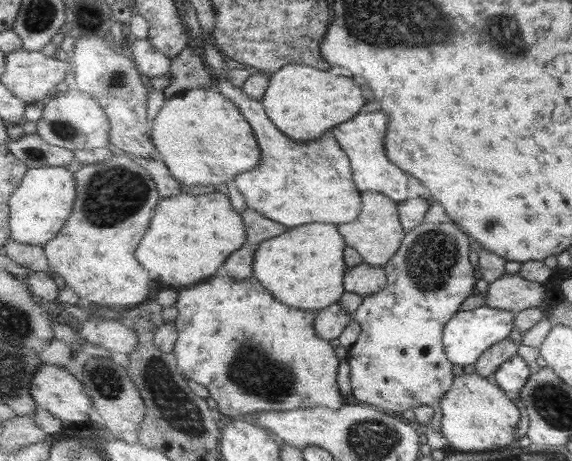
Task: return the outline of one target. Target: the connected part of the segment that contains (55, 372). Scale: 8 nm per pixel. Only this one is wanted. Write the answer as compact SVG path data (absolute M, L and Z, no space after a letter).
M43 363L34 374L31 381L31 392L40 408L48 411L58 419L68 419L68 421L86 421L88 425L94 426L95 411L93 398L85 393L85 385L80 377L74 375L70 370L62 366Z

